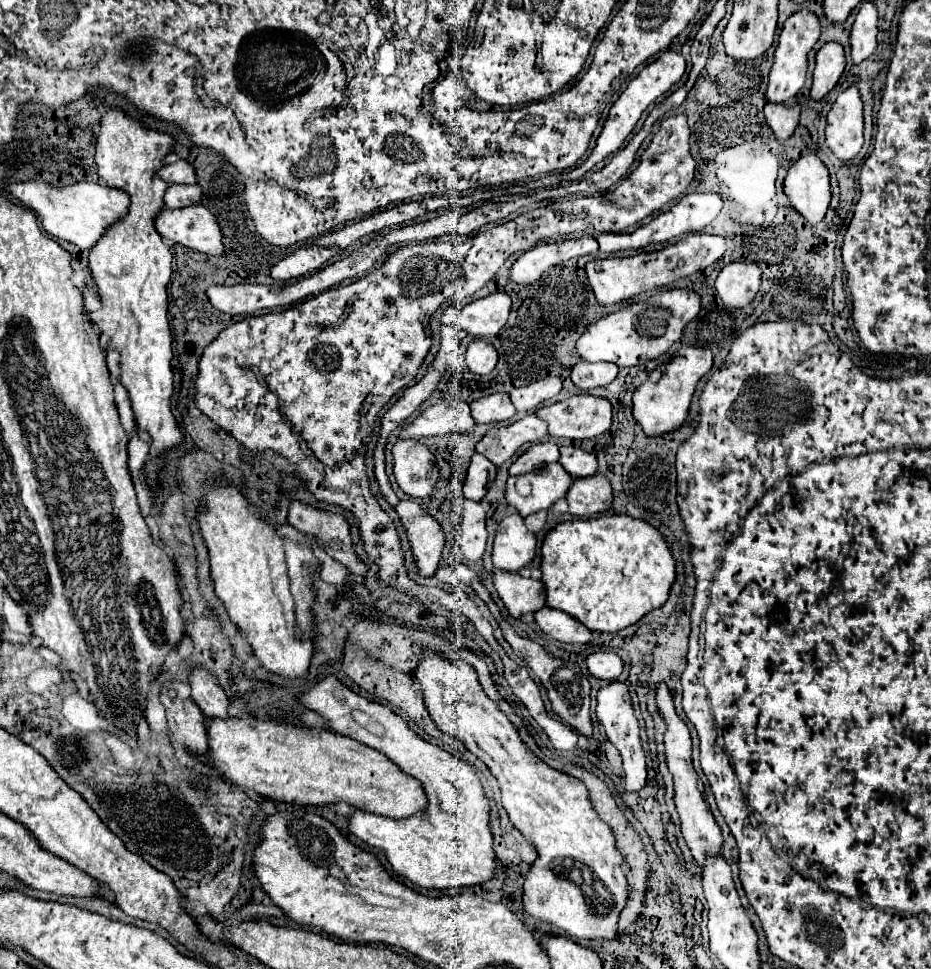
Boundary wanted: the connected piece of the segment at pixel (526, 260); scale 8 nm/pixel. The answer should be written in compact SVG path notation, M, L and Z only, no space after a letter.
M590 235L558 243L542 243L528 249L514 261L514 265L510 267L510 279L520 285L530 285L550 267L568 261L572 257L590 255L594 251L598 251L598 243Z

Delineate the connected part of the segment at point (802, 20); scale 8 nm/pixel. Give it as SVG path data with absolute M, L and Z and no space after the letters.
M800 9L786 19L782 33L780 33L778 47L776 47L776 59L770 71L770 83L766 91L768 101L780 103L784 99L792 99L804 87L806 71L808 71L808 53L816 45L818 37L820 37L820 21L816 13L812 13L810 9Z

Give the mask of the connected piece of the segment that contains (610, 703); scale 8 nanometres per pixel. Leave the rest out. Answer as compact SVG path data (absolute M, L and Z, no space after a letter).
M612 681L606 687L602 687L598 691L598 703L596 703L596 717L600 721L600 725L606 731L606 739L620 751L622 755L622 767L624 767L624 785L626 791L640 791L646 785L646 757L640 745L640 729L638 729L638 719L634 717L634 709L632 709L632 701L630 701L630 693L626 683L620 681Z

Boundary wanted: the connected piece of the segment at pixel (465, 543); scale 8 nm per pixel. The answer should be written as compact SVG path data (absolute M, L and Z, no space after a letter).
M464 501L460 507L458 539L451 548L451 555L457 563L476 563L484 555L486 547L486 513L480 503Z

